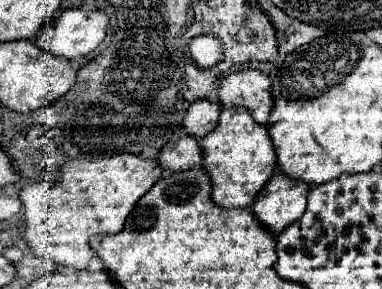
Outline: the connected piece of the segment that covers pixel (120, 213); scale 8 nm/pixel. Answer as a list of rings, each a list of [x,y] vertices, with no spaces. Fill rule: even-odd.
[[[115,153],[109,159],[95,161],[75,159],[65,163],[61,173],[63,177],[55,185],[39,183],[33,189],[31,183],[21,189],[19,197],[25,209],[21,233],[35,255],[73,269],[87,269],[89,263],[97,259],[89,247],[91,235],[121,231],[137,199],[163,175],[155,159],[133,153]]]

